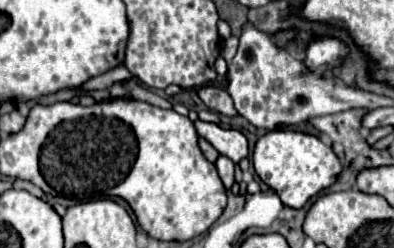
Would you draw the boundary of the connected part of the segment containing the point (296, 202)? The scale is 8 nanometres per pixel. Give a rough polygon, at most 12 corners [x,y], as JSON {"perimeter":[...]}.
{"perimeter":[[272,130],[252,162],[284,206],[332,186],[338,156],[314,134]]}

